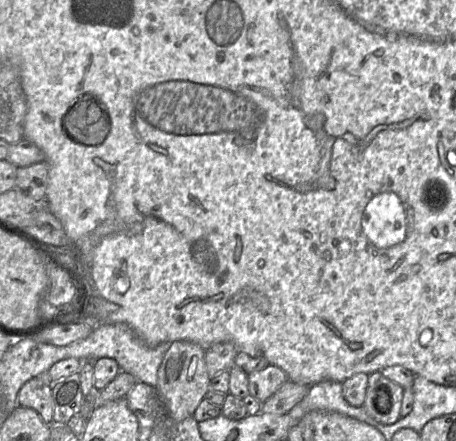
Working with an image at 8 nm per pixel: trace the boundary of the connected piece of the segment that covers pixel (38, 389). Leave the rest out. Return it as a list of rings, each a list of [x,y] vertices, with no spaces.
[[[38,376],[23,384],[19,390],[18,402],[20,406],[38,412],[46,424],[53,423],[52,387]]]

